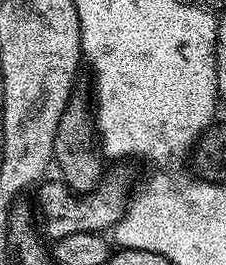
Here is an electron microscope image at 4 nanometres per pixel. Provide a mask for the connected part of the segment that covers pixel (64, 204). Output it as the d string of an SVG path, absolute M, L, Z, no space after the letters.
M121 169L115 170L110 177L108 174L104 184L94 189L93 192L81 196L67 188L65 182L60 179L48 181L46 180L36 190L36 193L38 193L35 213L39 218L40 232L50 242L58 241L67 235L75 235L76 233L104 234L106 231L112 230L118 219L121 218L121 214L124 213L127 204L127 189L125 193L125 173Z

